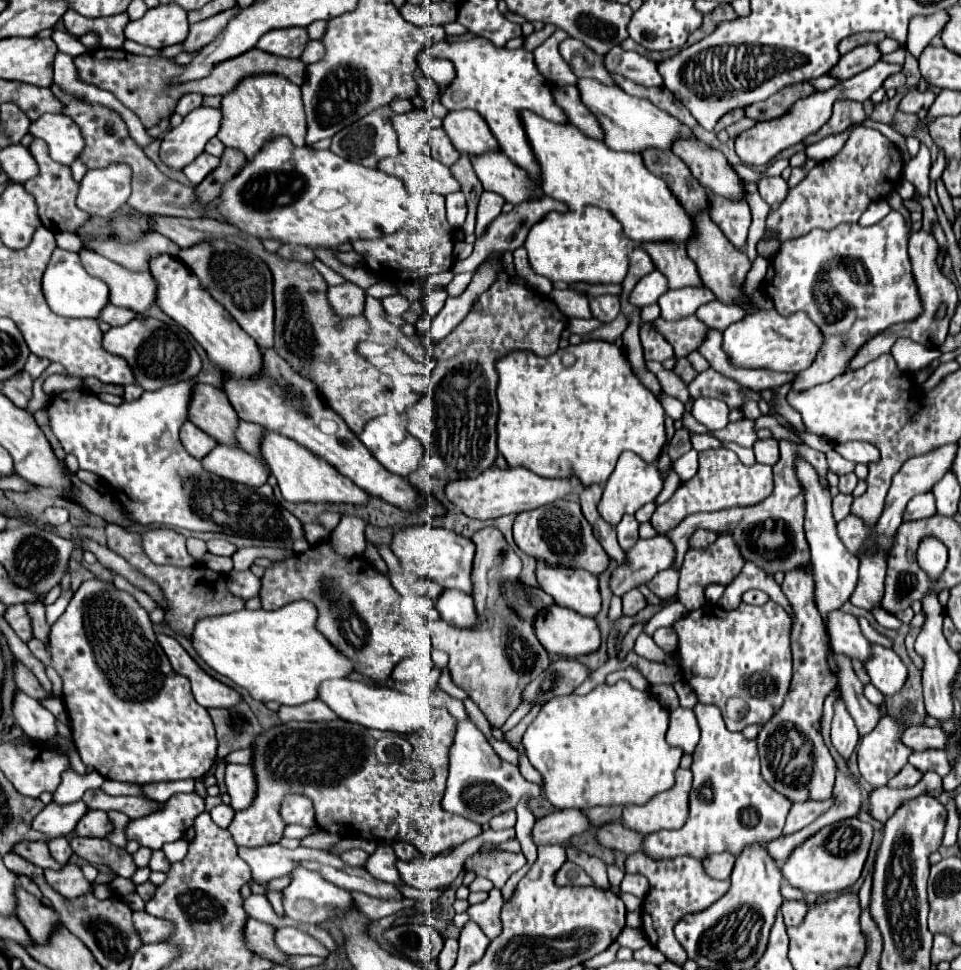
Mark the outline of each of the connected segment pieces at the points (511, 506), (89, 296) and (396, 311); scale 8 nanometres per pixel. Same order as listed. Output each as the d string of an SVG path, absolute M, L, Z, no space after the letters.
M489 467L475 479L465 479L465 481L451 481L447 485L447 499L455 503L457 509L461 509L469 517L477 519L495 519L501 515L509 513L523 513L537 509L541 505L553 503L557 499L563 499L565 495L573 493L575 489L581 489L579 477L561 477L561 479L545 479L535 475L533 471L527 471L525 467L515 467L515 469L499 469L499 467Z
M55 249L51 255L51 261L43 273L43 295L51 307L53 313L61 317L97 317L99 311L109 301L109 289L101 279L89 277L89 273L83 269L81 259L77 253Z
M393 295L393 297L389 297L389 307L387 307L387 311L389 311L389 315L403 315L407 309L409 309L409 301L405 299L405 297L401 297L401 295Z

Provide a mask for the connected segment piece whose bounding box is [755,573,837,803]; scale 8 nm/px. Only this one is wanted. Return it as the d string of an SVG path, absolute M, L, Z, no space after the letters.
M787 573L781 589L793 609L793 679L781 709L777 709L775 715L765 725L761 725L761 731L755 739L761 757L761 775L773 789L795 803L807 799L827 799L833 793L837 775L837 763L817 729L817 723L821 721L823 701L837 685L837 677L829 669L827 629L815 605L815 583L811 573Z

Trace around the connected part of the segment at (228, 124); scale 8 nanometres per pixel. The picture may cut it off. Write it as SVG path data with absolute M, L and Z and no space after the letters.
M273 73L243 77L233 91L221 97L219 109L223 119L221 119L221 129L217 137L223 141L225 147L235 147L243 151L247 159L251 159L267 139L277 135L289 137L295 145L305 145L307 121L303 113L301 91L287 77L273 75Z

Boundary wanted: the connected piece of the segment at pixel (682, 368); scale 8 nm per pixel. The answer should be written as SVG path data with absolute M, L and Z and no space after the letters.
M679 359L679 361L675 363L675 367L673 367L673 373L679 375L681 381L685 381L685 383L689 383L689 381L697 375L697 371L691 367L691 363L689 363L687 359Z

